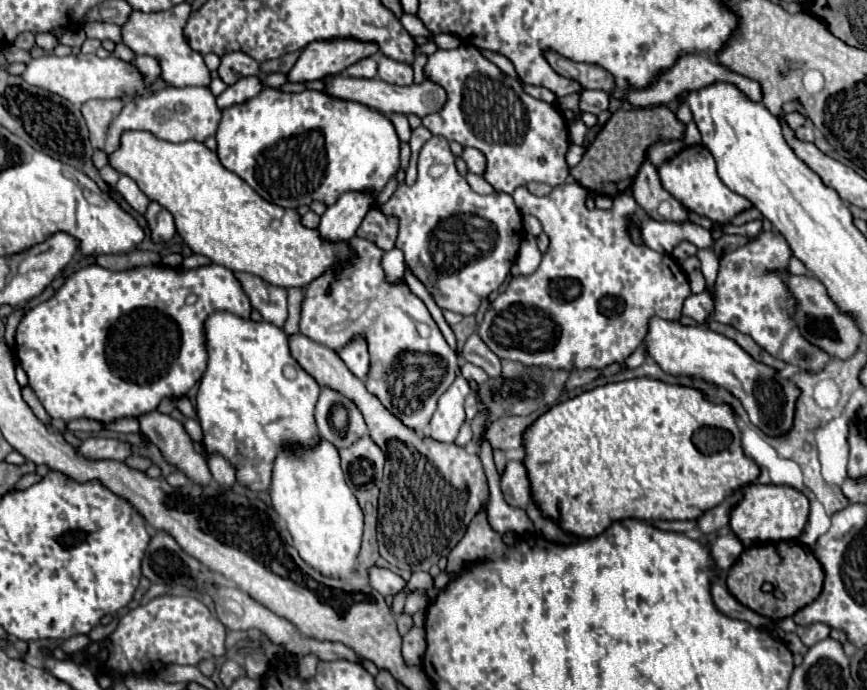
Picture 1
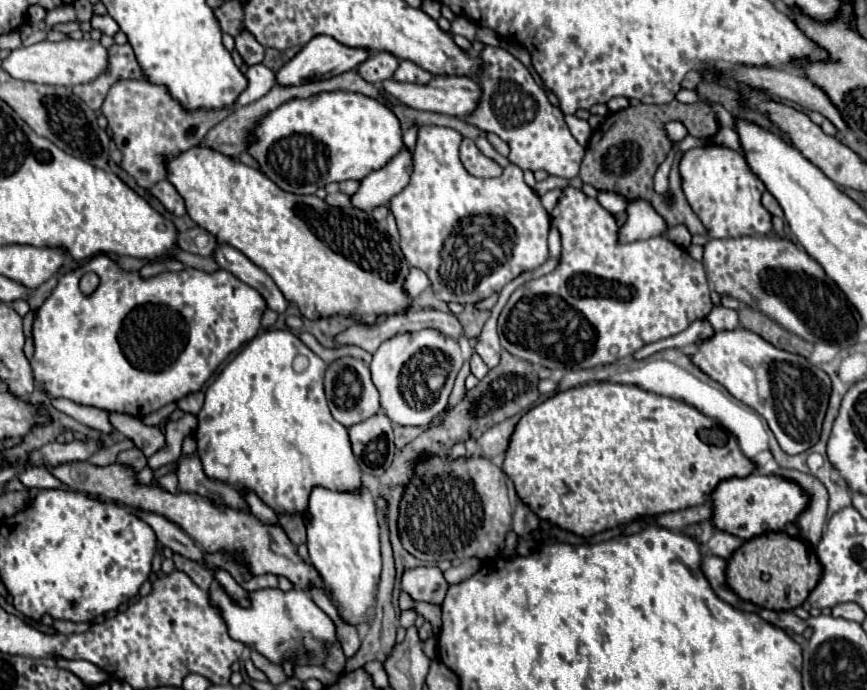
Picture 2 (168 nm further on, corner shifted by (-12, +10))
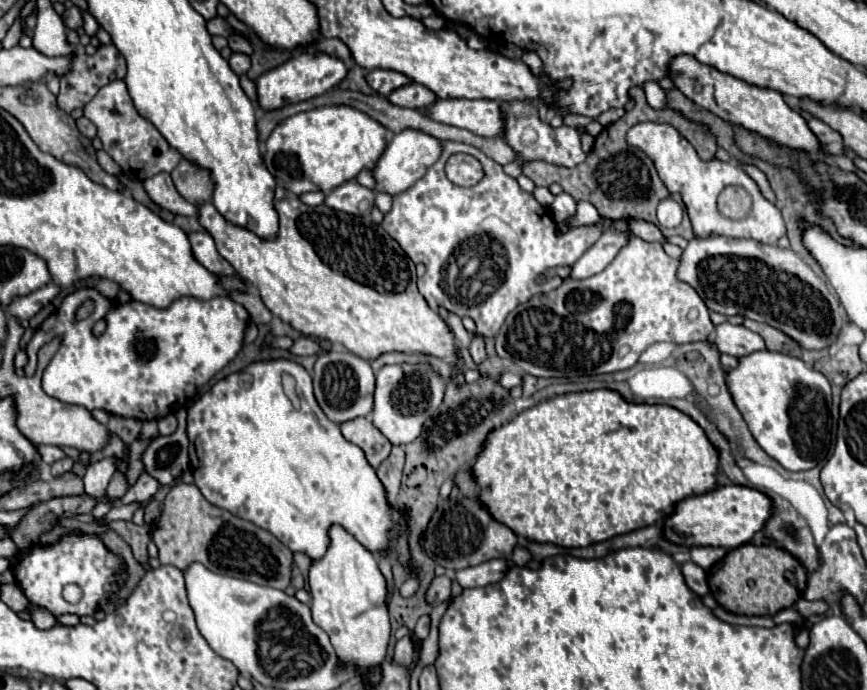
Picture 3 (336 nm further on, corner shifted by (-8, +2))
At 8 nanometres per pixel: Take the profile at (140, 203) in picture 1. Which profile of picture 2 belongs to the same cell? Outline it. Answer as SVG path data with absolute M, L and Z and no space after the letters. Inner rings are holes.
M119 81L119 83L115 83L111 87L101 111L103 111L105 119L109 121L117 149L123 153L121 167L143 189L151 189L157 181L165 179L167 169L163 165L163 155L167 153L167 145L169 145L169 157L179 155L181 151L187 151L189 147L199 145L201 137L205 137L205 133L209 129L213 129L213 125L219 125L225 117L229 117L233 113L233 109L197 109L197 113L189 113L189 109L181 109L181 105L177 105L177 101L173 101L173 97L169 97L169 93L165 93L165 89L161 89L161 85L153 85L149 81Z

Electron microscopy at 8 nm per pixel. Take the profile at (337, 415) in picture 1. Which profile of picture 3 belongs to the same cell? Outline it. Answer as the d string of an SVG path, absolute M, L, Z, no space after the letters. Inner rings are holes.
M327 351L321 353L313 367L313 389L315 399L323 413L333 423L343 423L355 417L367 417L373 411L373 391L375 391L375 375L369 361L349 353L349 351Z

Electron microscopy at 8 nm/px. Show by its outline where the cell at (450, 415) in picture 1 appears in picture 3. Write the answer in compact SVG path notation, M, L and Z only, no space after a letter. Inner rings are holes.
M479 333L471 335L471 347L469 347L469 351L471 351L473 359L475 359L477 363L481 363L481 361L485 359L485 337L479 335Z

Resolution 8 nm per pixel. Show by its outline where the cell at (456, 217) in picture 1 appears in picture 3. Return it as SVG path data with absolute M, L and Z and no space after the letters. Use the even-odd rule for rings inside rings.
M445 141L445 151L441 153L439 161L429 167L429 171L409 189L403 193L397 193L393 197L393 207L385 215L383 229L403 247L403 251L409 255L415 263L425 263L427 271L419 279L419 291L429 303L431 309L445 307L451 313L457 313L459 317L471 317L477 323L477 333L485 337L495 337L505 321L505 317L521 303L529 301L535 295L549 293L561 285L561 277L553 277L541 285L537 285L537 277L551 267L561 265L573 265L591 245L597 243L597 239L603 233L603 227L599 223L569 229L565 235L559 235L555 221L551 225L549 211L535 201L531 193L525 193L513 177L509 177L499 163L483 155L479 149ZM453 153L469 153L475 159L483 163L485 177L473 185L473 187L459 187L453 185L445 177L445 163Z

